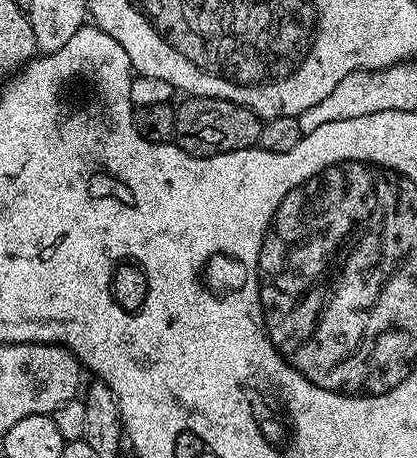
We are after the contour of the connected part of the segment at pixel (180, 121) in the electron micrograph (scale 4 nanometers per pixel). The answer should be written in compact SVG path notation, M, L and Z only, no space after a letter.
M189 96L175 108L173 140L192 156L218 156L235 150L256 148L263 123L247 106L214 96Z

